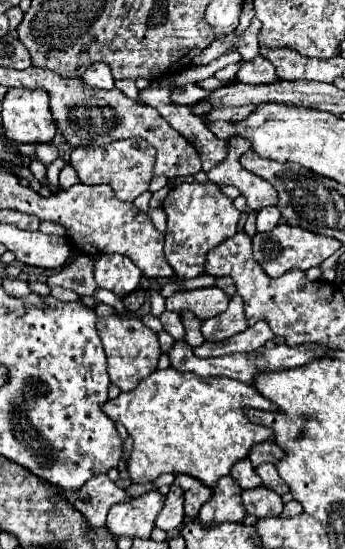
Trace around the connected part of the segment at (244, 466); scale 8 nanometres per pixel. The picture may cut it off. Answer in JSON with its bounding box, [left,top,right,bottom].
[231,458,263,490]

